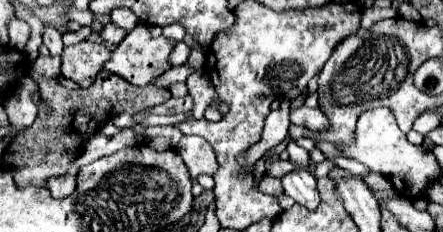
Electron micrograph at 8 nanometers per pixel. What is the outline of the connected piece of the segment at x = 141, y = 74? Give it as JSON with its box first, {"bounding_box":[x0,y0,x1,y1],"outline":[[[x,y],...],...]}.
{"bounding_box":[104,24,176,86],"outline":[[[138,24],[134,30],[130,30],[126,34],[126,38],[118,44],[118,48],[112,50],[112,56],[106,62],[104,70],[122,76],[124,80],[128,80],[134,86],[146,86],[146,84],[154,82],[156,78],[160,78],[164,72],[168,72],[172,68],[170,52],[174,50],[174,46],[176,44],[170,42],[168,38],[164,38],[164,36],[154,38],[146,24]]]}

